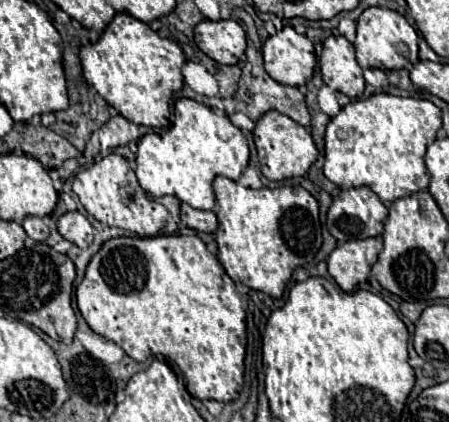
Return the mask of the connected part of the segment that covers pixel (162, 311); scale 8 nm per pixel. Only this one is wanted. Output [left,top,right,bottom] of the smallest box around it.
[75,234,247,402]

